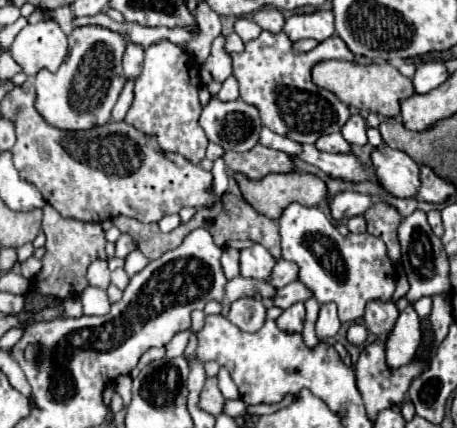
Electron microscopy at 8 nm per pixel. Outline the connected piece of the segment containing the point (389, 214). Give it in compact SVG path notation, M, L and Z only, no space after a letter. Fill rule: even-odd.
M378 201L374 207L370 207L370 211L366 211L364 219L368 223L368 233L382 237L382 241L388 247L390 259L394 263L398 263L400 261L400 247L398 247L396 231L398 231L398 223L402 221L400 213L392 205Z

